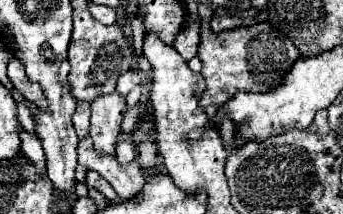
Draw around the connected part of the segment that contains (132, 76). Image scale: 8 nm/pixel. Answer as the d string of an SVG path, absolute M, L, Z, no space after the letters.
M129 69L125 75L119 77L119 81L117 81L117 93L121 93L125 97L137 85L141 85L141 73L135 71L135 69Z

